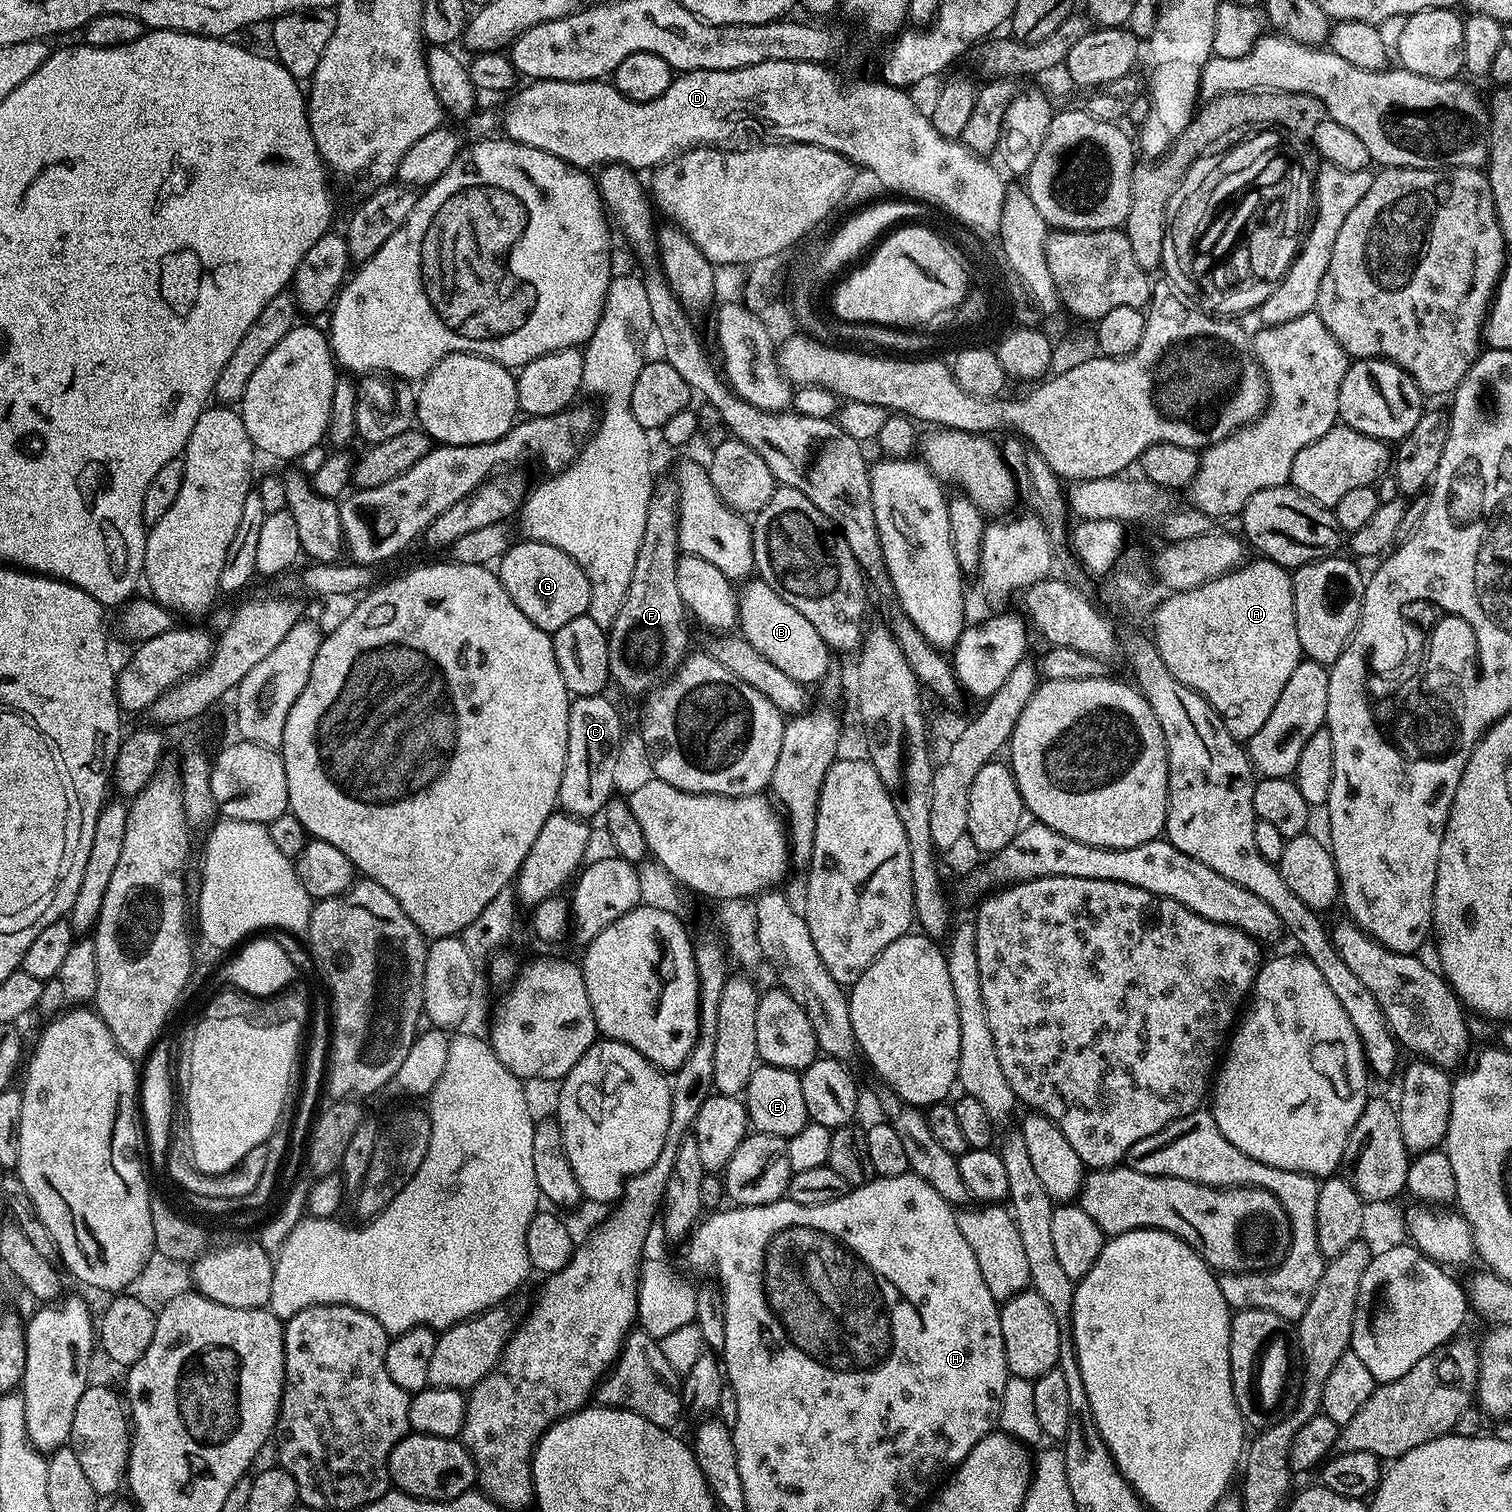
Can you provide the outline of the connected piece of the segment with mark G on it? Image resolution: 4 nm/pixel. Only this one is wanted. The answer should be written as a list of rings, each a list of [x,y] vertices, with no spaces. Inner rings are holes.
[[[521,539],[505,550],[498,561],[498,575],[506,594],[544,632],[556,632],[566,622],[585,615],[590,606],[590,580],[581,566],[560,549],[540,541]]]

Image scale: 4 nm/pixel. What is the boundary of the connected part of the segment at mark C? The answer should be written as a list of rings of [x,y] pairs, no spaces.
[[[607,695],[577,696],[568,706],[568,737],[566,738],[566,762],[562,770],[560,783],[559,807],[565,813],[577,818],[588,818],[603,813],[604,803],[614,794],[612,782],[612,762],[618,749],[620,749],[620,712],[607,700]]]

